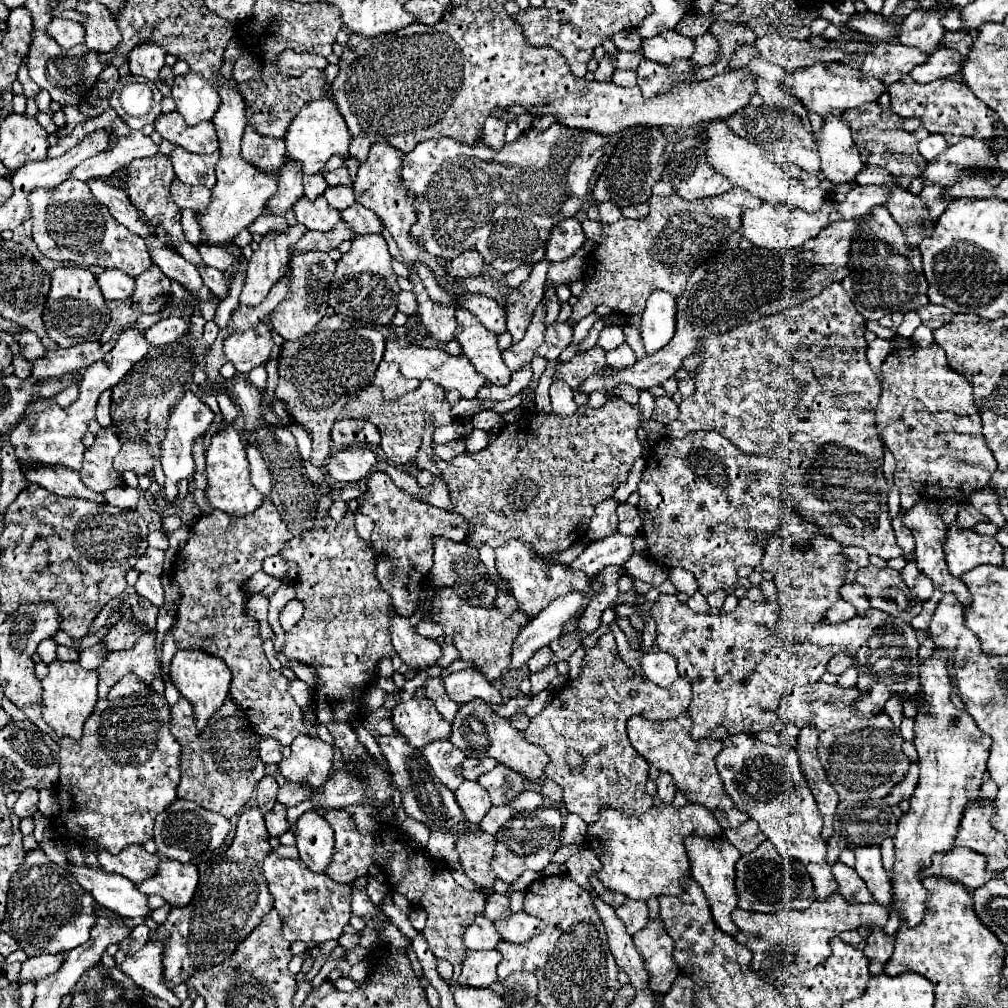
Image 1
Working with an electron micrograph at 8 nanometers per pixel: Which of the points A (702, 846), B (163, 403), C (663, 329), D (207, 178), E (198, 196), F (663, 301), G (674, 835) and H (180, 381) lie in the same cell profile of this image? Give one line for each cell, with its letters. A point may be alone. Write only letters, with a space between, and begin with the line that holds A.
A
B H
C F
D
E
G

